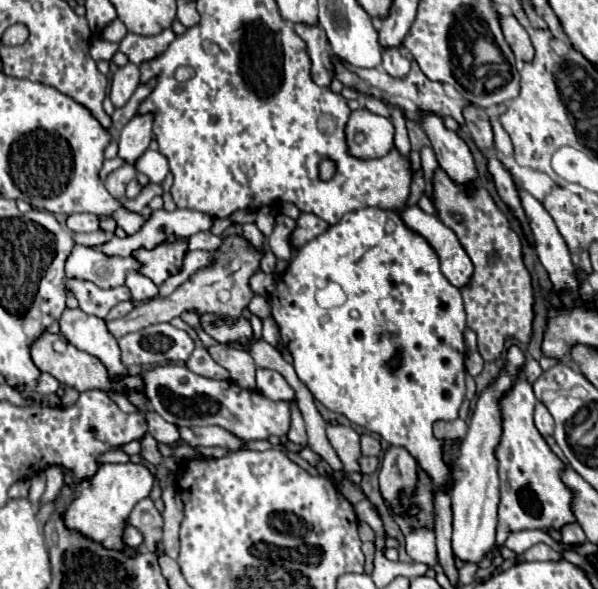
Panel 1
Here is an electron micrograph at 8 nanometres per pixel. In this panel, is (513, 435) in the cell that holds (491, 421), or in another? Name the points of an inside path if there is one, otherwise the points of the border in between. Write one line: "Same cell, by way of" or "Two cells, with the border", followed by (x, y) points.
Two cells, with the border (498, 513), (501, 482), (498, 474), (496, 450), (500, 445), (503, 434), (500, 400), (502, 400), (504, 394), (507, 394), (515, 386), (519, 379)

